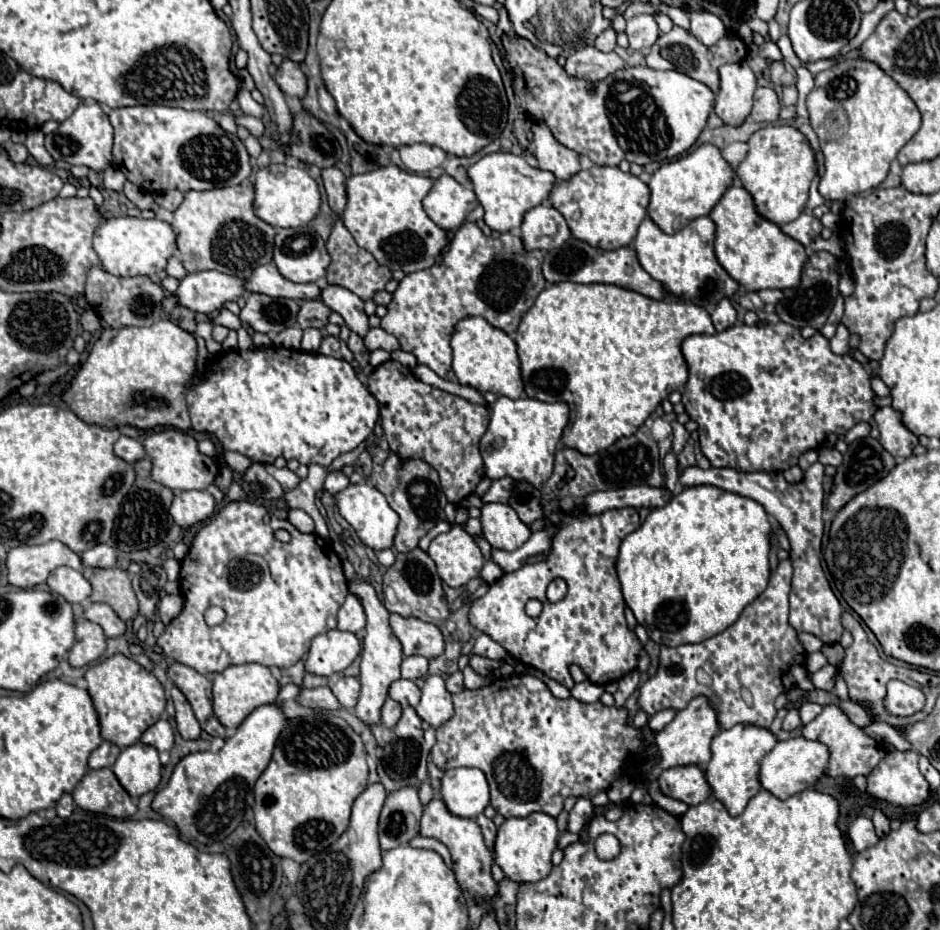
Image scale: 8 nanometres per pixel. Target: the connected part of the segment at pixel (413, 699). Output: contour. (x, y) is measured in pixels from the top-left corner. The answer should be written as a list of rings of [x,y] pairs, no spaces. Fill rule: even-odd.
[[[399,679],[391,685],[389,689],[389,697],[395,699],[397,703],[401,703],[403,707],[411,705],[411,707],[417,707],[419,699],[421,699],[421,689],[413,683],[413,681],[407,681],[407,679]]]

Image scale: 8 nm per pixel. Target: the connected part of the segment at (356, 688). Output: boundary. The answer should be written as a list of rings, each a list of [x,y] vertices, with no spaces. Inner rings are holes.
[[[339,677],[333,685],[331,685],[333,695],[339,699],[339,703],[347,709],[353,709],[357,699],[359,699],[359,691],[361,691],[361,683],[357,677]]]

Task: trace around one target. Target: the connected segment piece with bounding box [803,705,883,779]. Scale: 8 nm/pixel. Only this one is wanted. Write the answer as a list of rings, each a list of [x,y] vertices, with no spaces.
[[[825,705],[823,711],[803,727],[803,737],[805,739],[815,739],[815,741],[821,741],[825,743],[829,749],[831,749],[831,761],[829,761],[829,769],[827,769],[827,775],[831,777],[849,777],[853,779],[855,775],[869,775],[869,763],[871,763],[871,769],[879,763],[881,759],[881,743],[875,741],[873,737],[869,737],[863,729],[855,727],[847,715],[835,707],[835,705]]]

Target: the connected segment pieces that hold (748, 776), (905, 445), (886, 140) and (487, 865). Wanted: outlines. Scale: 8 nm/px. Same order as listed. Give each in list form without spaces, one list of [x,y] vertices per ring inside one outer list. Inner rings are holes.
[[[739,723],[731,729],[723,729],[713,737],[713,743],[711,743],[713,757],[705,767],[707,783],[713,789],[713,797],[723,801],[723,805],[731,815],[741,815],[749,799],[761,791],[759,763],[775,747],[775,743],[777,743],[777,737],[773,735],[771,729],[751,727],[749,723]]]
[[[881,407],[875,413],[875,421],[879,427],[879,441],[893,457],[909,457],[919,439],[903,425],[901,413],[893,407]]]
[[[845,57],[831,69],[817,73],[815,87],[807,95],[807,109],[811,127],[819,135],[825,155],[825,175],[819,183],[819,193],[825,197],[825,201],[843,201],[847,195],[877,187],[887,177],[889,165],[897,157],[899,149],[921,127],[921,113],[907,91],[903,91],[903,87],[899,87],[899,83],[895,83],[895,79],[891,79],[877,63],[865,61],[861,57]]]
[[[433,797],[425,805],[425,811],[421,817],[421,835],[435,837],[449,847],[451,857],[453,857],[453,871],[455,871],[455,877],[457,877],[463,891],[471,893],[473,897],[493,897],[497,893],[497,883],[491,877],[493,855],[487,849],[483,835],[481,835],[481,829],[479,829],[475,819],[453,815],[439,797]]]

